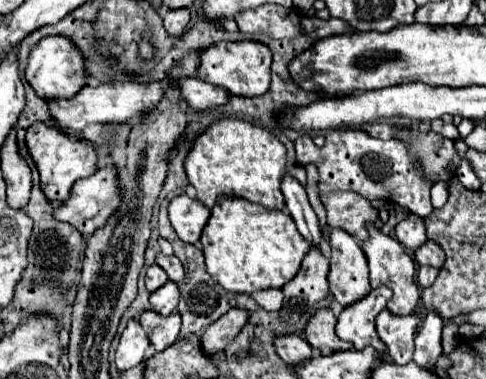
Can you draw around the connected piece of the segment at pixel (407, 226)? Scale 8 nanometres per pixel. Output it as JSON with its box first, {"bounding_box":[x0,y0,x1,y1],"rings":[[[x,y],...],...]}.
{"bounding_box":[396,213,426,253],"rings":[[[410,213],[404,221],[400,221],[396,225],[396,237],[398,241],[410,251],[414,253],[416,247],[420,247],[424,241],[426,241],[426,229],[424,229],[424,219]]]}

